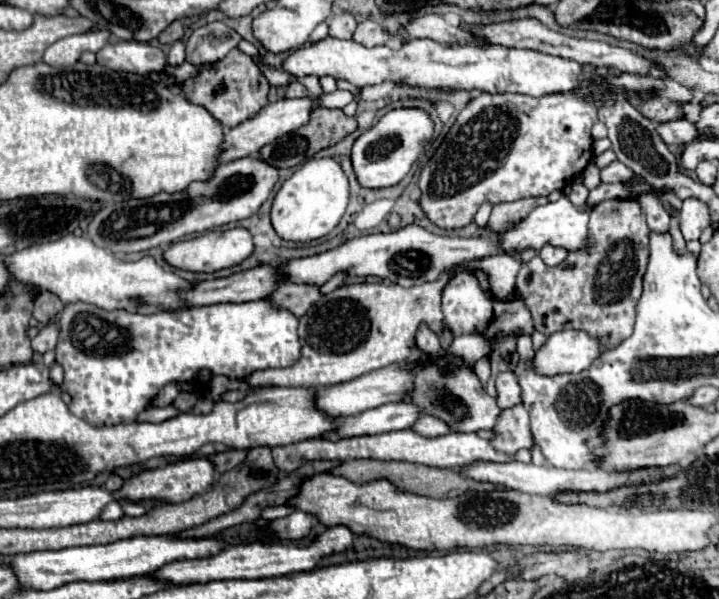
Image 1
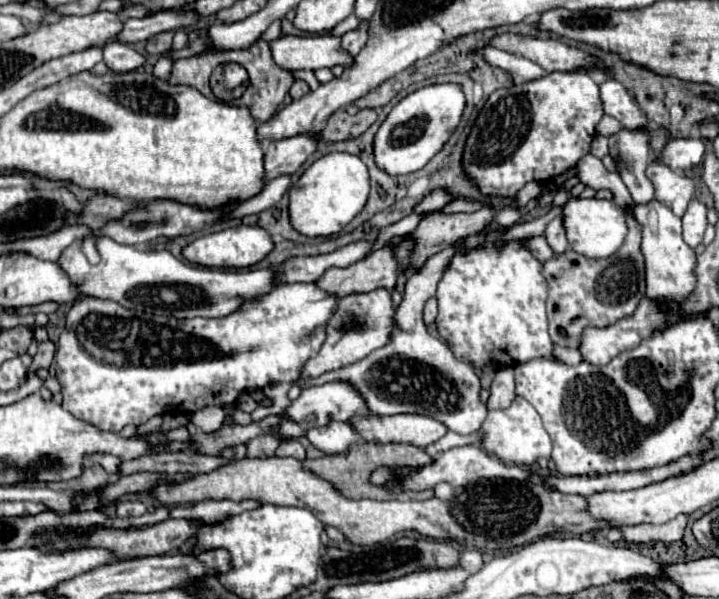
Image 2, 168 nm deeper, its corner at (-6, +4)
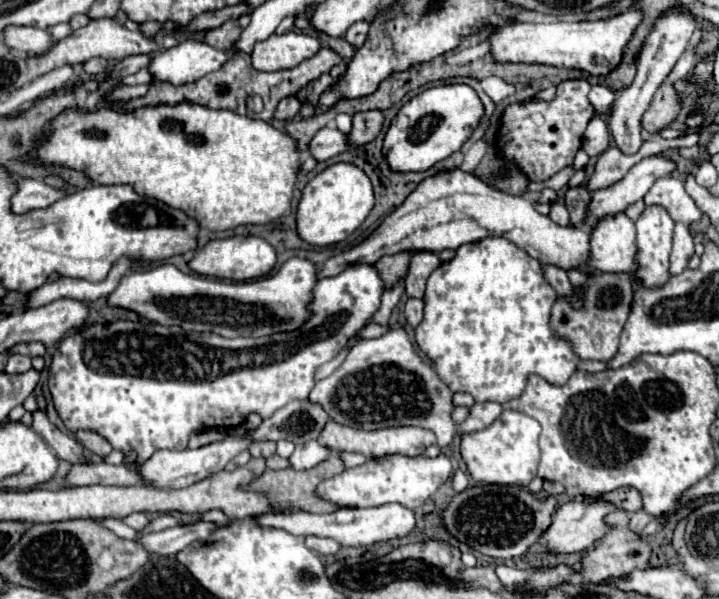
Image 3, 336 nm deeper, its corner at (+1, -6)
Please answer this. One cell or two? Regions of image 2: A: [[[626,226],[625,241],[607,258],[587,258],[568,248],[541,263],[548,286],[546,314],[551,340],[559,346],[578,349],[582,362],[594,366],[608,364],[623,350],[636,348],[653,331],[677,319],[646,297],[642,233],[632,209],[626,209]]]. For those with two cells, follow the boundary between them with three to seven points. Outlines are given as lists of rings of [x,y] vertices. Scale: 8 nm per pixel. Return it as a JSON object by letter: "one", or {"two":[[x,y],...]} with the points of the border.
{"A":{"two":[[645,297],[630,315],[603,327],[587,326],[578,338],[578,348]]}}

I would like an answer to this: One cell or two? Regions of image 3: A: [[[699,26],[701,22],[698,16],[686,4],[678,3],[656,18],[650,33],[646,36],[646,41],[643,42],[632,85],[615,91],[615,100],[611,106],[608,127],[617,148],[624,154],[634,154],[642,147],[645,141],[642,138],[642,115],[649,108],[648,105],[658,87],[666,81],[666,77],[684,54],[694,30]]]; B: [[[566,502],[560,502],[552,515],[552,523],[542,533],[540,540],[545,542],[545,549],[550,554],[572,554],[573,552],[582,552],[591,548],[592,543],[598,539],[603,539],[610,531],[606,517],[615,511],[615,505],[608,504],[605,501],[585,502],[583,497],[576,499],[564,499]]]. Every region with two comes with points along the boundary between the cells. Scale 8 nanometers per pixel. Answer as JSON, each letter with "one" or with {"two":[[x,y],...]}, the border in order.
{"A":"one","B":"one"}

